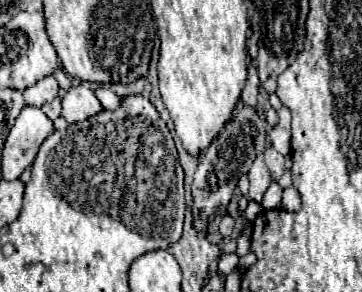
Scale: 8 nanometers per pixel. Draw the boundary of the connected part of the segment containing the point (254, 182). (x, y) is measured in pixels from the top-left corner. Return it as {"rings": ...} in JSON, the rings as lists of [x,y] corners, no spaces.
{"rings":[[[262,154],[256,156],[256,160],[254,160],[254,164],[252,164],[250,172],[248,172],[248,180],[250,180],[250,198],[256,200],[256,202],[262,202],[262,196],[264,196],[266,188],[272,182]]]}

